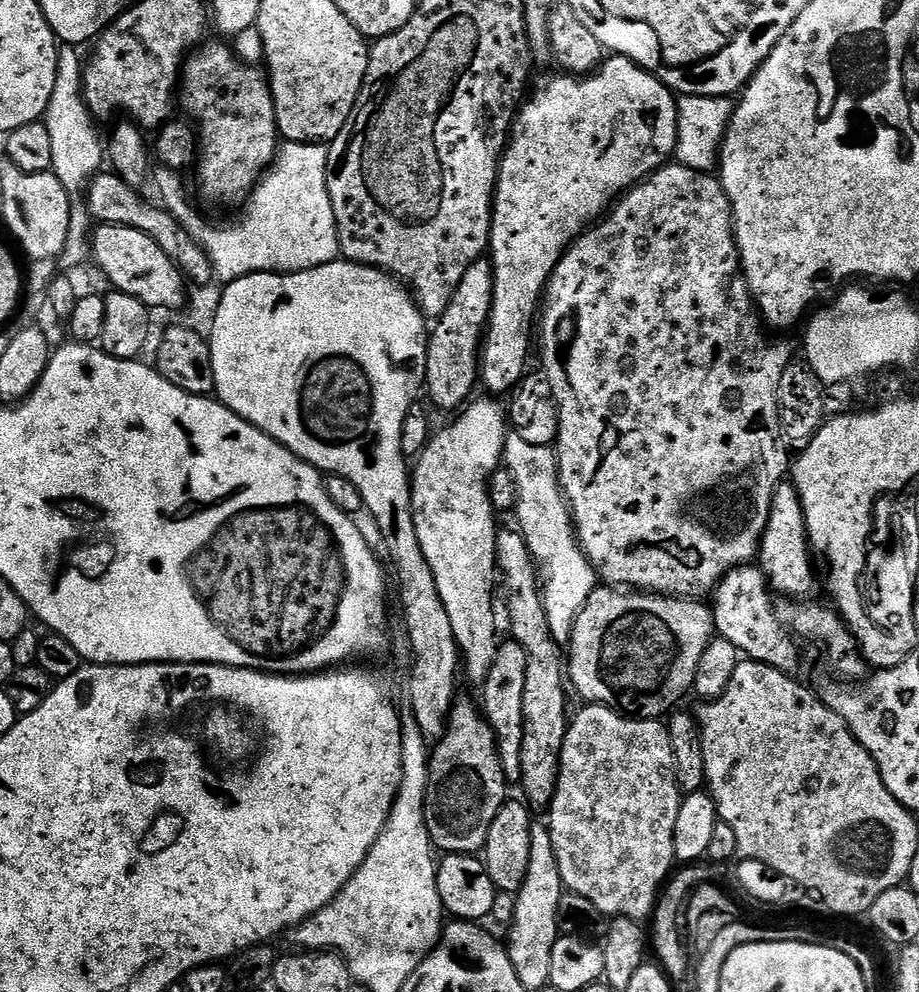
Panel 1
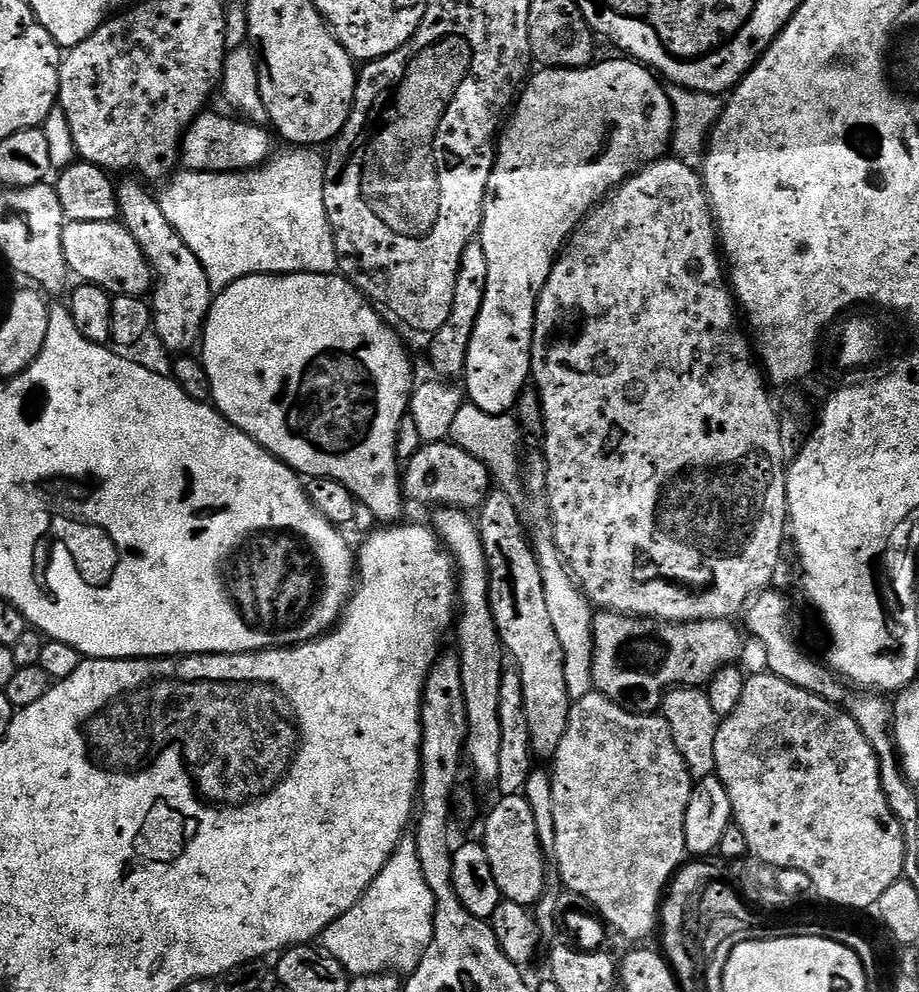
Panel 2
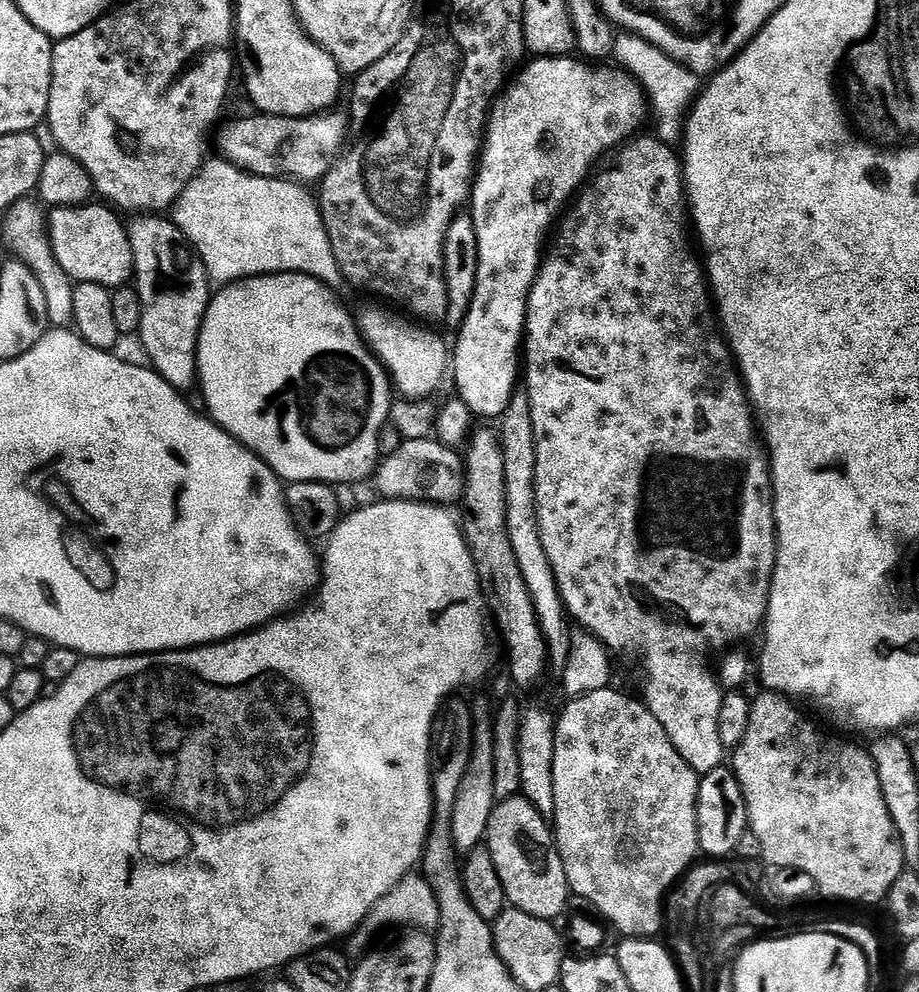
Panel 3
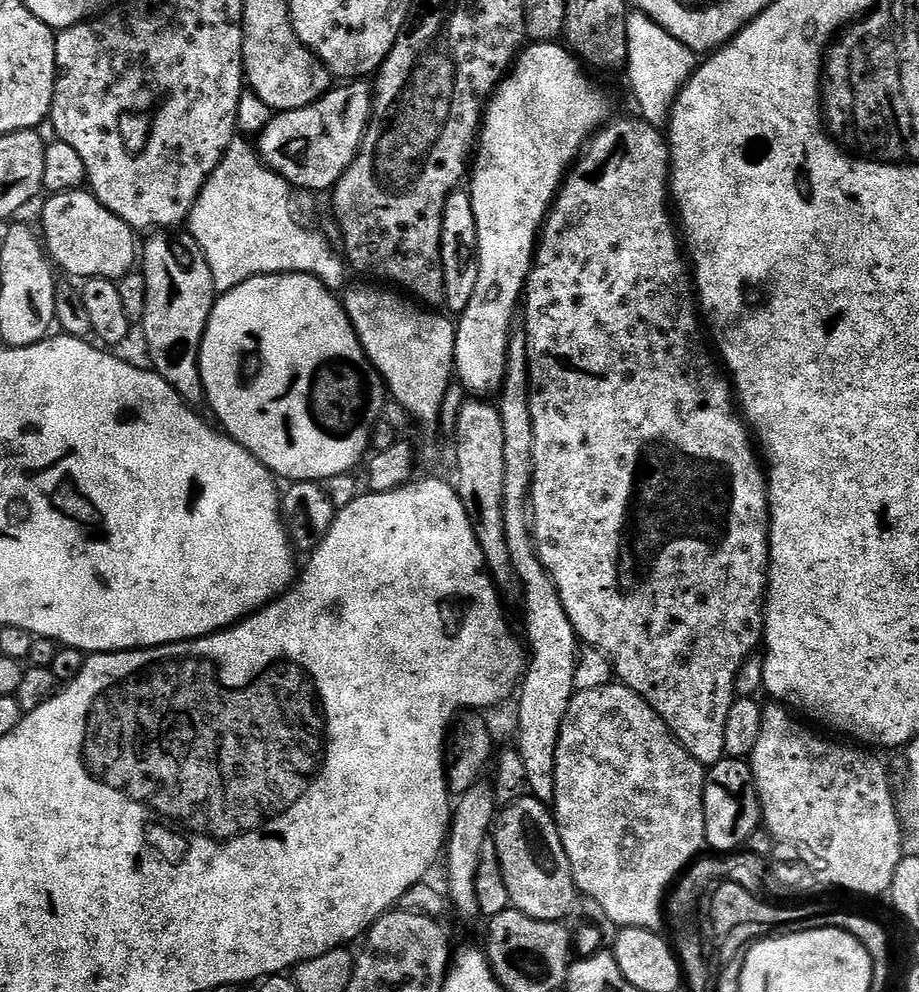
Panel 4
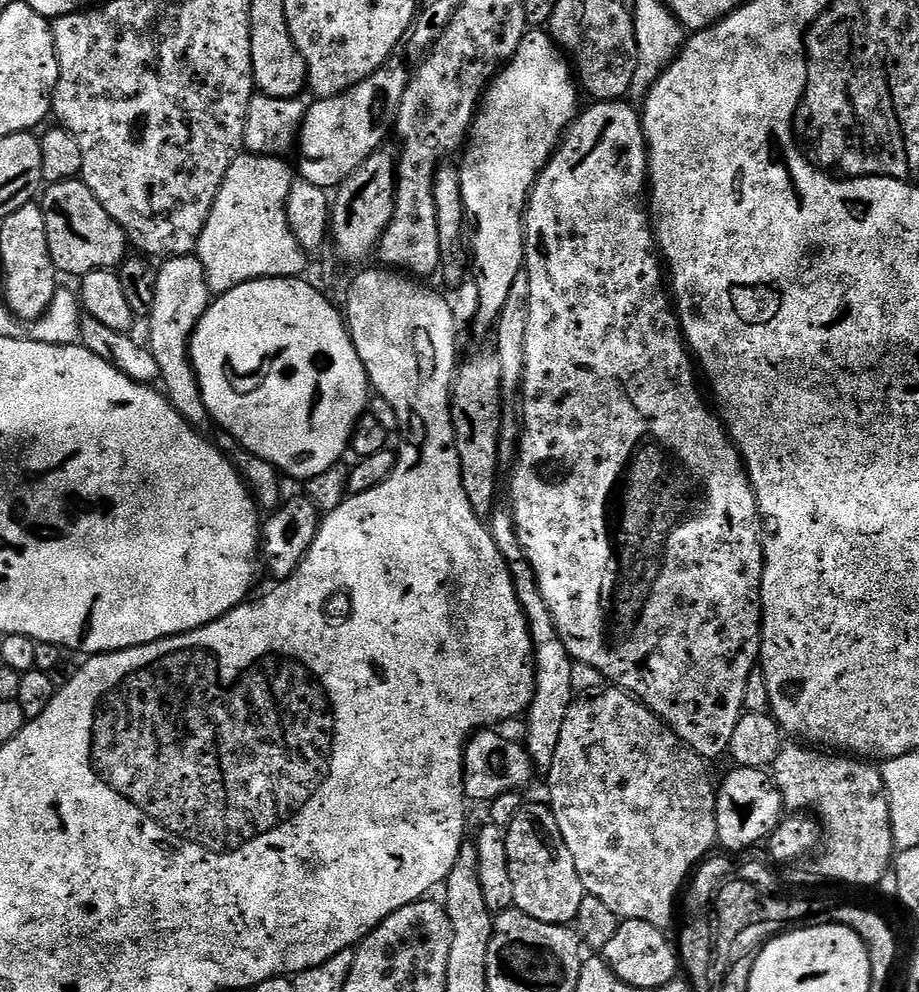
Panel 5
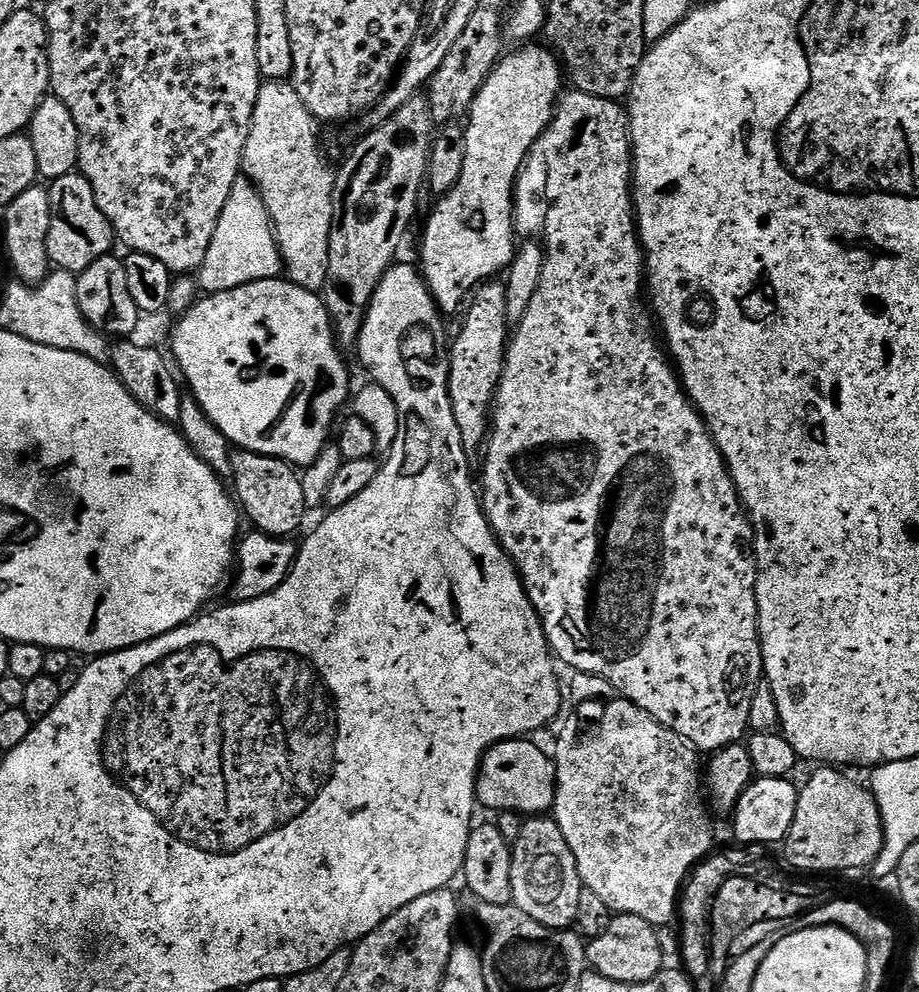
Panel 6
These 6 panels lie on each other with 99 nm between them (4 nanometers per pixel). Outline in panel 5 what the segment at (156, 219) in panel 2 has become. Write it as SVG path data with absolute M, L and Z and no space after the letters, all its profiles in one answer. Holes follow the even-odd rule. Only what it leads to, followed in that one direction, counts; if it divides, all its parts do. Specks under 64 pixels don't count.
M195 255L174 256L165 259L157 267L154 306L152 313L146 317L146 324L152 331L148 340L146 339L146 347L154 354L154 362L158 362L159 383L168 401L172 403L174 410L178 410L178 414L182 414L184 421L197 430L211 429L214 424L212 416L208 413L206 402L202 398L202 390L190 355L192 333L206 314L209 303L210 293L204 267Z

